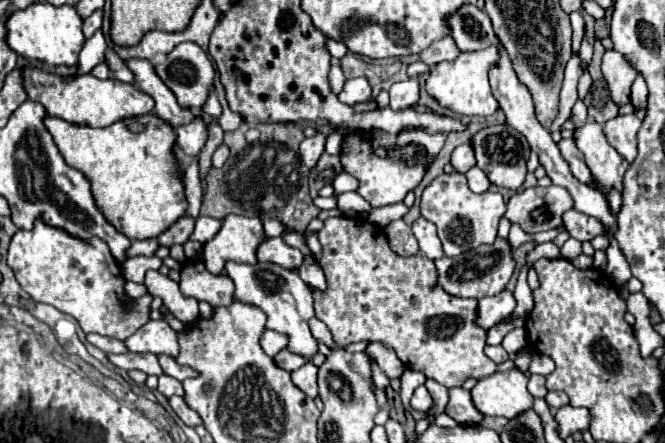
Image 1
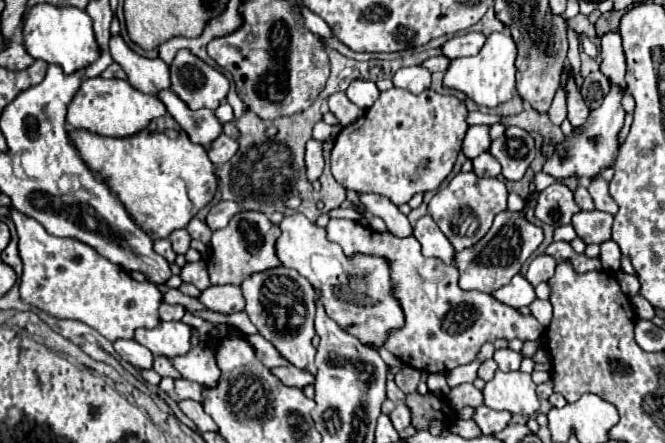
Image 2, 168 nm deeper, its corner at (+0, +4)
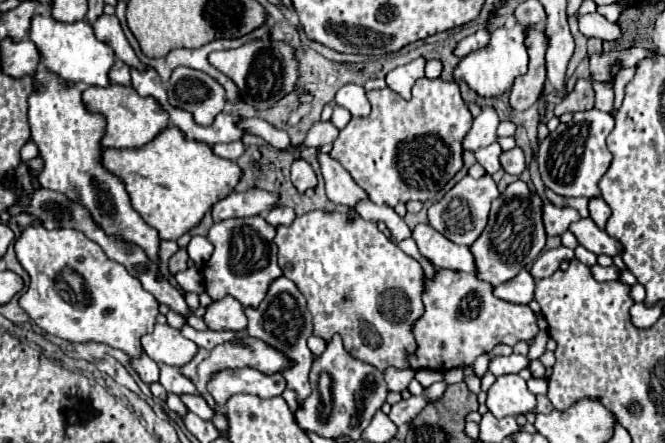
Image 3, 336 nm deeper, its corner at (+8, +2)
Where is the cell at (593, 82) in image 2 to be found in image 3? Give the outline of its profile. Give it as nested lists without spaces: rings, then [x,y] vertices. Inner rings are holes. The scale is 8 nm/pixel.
[[[577,80],[573,92],[569,92],[557,106],[555,106],[555,116],[561,116],[565,112],[581,112],[581,110],[591,110],[595,106],[595,90],[591,80]]]

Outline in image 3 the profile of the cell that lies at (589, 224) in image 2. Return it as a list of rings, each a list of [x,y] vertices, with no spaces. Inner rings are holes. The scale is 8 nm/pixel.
[[[581,218],[579,222],[573,222],[569,230],[575,234],[581,246],[591,250],[593,254],[609,254],[615,256],[621,252],[621,244],[615,242],[603,228],[599,228],[591,218]]]

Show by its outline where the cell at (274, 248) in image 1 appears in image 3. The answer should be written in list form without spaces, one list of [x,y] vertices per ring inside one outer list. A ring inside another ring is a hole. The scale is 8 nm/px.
[[[307,212],[297,216],[289,226],[277,226],[275,244],[279,248],[279,266],[283,276],[293,280],[299,292],[307,298],[307,306],[313,314],[313,334],[323,340],[331,340],[333,334],[341,334],[343,344],[351,356],[361,362],[373,364],[381,372],[387,366],[409,368],[407,352],[415,350],[411,324],[423,314],[423,270],[417,260],[409,258],[397,244],[377,230],[375,222],[363,218],[347,218],[337,212]]]

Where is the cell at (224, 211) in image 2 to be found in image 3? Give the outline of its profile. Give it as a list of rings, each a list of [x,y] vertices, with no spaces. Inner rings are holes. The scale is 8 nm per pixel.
[[[253,188],[247,192],[235,192],[229,194],[227,198],[219,200],[213,210],[213,222],[221,222],[227,218],[239,218],[239,216],[255,216],[255,214],[263,214],[271,208],[275,208],[277,204],[277,194],[265,192],[261,188]]]

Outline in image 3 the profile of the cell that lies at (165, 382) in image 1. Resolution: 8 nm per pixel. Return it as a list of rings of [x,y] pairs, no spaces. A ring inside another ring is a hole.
[[[181,394],[181,400],[183,400],[183,404],[191,410],[191,412],[195,412],[199,418],[203,418],[203,420],[211,420],[211,416],[213,416],[213,410],[207,406],[207,402],[201,398],[201,396],[193,396],[193,394]]]

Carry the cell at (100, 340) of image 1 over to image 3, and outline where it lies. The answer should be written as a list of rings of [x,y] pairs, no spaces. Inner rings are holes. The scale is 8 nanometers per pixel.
[[[141,354],[139,358],[131,358],[131,366],[145,384],[159,380],[159,366],[147,354]]]

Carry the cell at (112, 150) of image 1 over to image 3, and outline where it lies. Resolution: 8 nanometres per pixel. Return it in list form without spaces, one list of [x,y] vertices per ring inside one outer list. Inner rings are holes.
[[[173,124],[141,148],[101,148],[101,162],[125,184],[133,208],[159,232],[161,240],[177,240],[197,226],[203,214],[231,194],[241,178],[235,162],[215,156],[209,144],[187,140]]]

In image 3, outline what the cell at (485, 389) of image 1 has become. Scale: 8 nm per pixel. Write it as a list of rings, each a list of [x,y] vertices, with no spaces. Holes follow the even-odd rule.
[[[507,374],[507,376],[499,376],[495,380],[495,384],[489,388],[487,392],[487,408],[495,418],[503,418],[503,416],[519,416],[519,414],[527,414],[535,408],[535,394],[529,392],[525,380],[517,374]]]

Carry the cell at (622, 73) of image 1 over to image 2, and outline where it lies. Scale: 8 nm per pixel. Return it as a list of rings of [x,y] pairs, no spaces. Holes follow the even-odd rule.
[[[611,86],[611,92],[603,98],[603,104],[595,110],[591,110],[589,118],[585,124],[575,128],[563,142],[555,144],[555,152],[551,158],[547,158],[543,172],[553,176],[555,180],[563,178],[579,178],[579,180],[593,180],[601,174],[601,170],[609,168],[615,164],[617,158],[617,148],[619,148],[619,132],[623,128],[625,120],[625,110],[621,106],[621,98],[625,92],[621,92],[617,86]]]

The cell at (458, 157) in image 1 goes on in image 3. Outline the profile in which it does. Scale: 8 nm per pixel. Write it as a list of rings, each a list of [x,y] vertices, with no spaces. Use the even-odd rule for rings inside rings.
[[[483,108],[481,114],[473,120],[471,130],[463,138],[463,150],[475,152],[475,150],[479,150],[483,146],[493,144],[495,138],[497,138],[497,134],[495,134],[497,124],[499,124],[497,112],[493,108]]]

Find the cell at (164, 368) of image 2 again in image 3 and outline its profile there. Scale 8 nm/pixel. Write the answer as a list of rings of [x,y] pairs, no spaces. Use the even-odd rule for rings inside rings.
[[[159,362],[159,382],[167,392],[173,394],[197,394],[197,388],[191,384],[191,380],[187,380],[179,368],[175,366],[167,366],[163,362]]]

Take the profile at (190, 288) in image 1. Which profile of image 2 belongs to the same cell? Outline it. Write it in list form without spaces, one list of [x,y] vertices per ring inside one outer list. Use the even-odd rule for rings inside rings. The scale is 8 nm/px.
[[[211,286],[203,290],[199,298],[209,310],[221,314],[233,314],[245,310],[245,298],[239,286]]]

